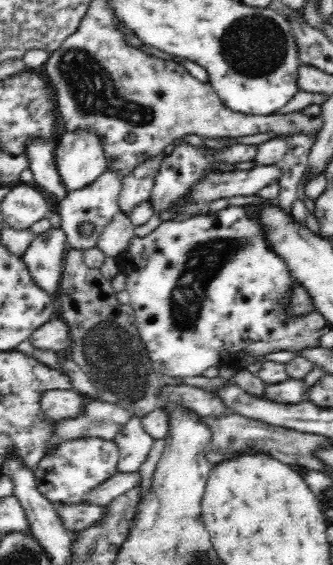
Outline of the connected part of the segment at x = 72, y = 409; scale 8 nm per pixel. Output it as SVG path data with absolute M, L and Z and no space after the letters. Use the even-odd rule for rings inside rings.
M52 389L40 395L42 415L50 420L80 417L84 411L86 397L78 391Z

